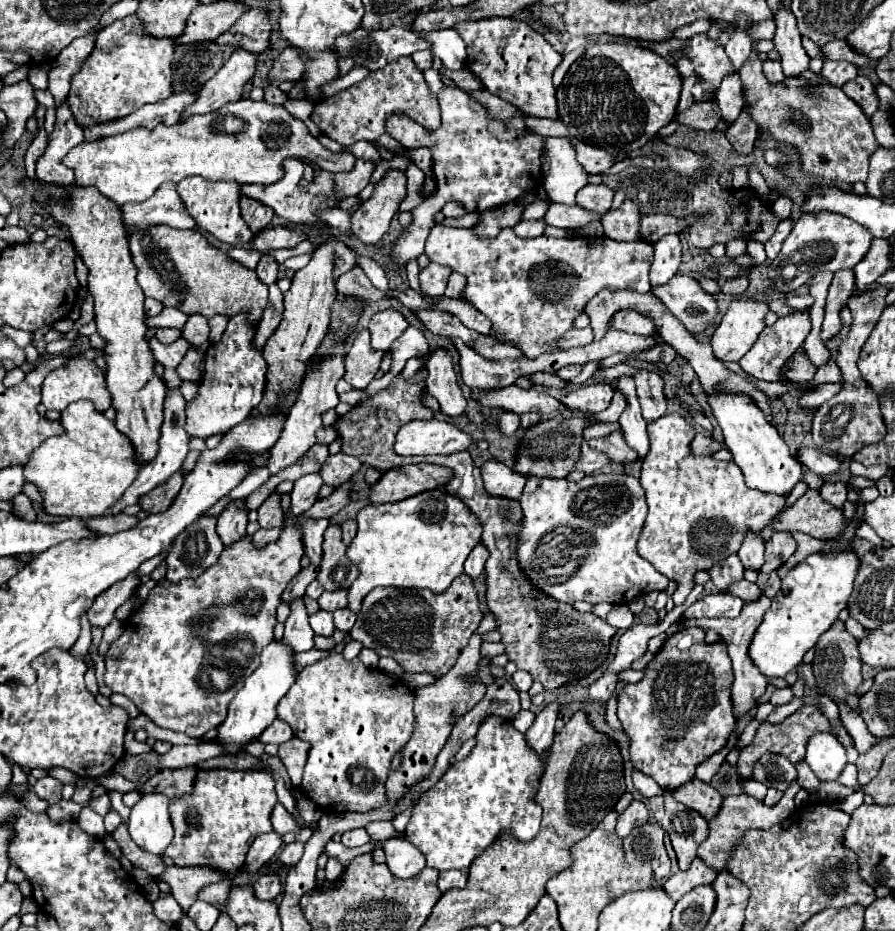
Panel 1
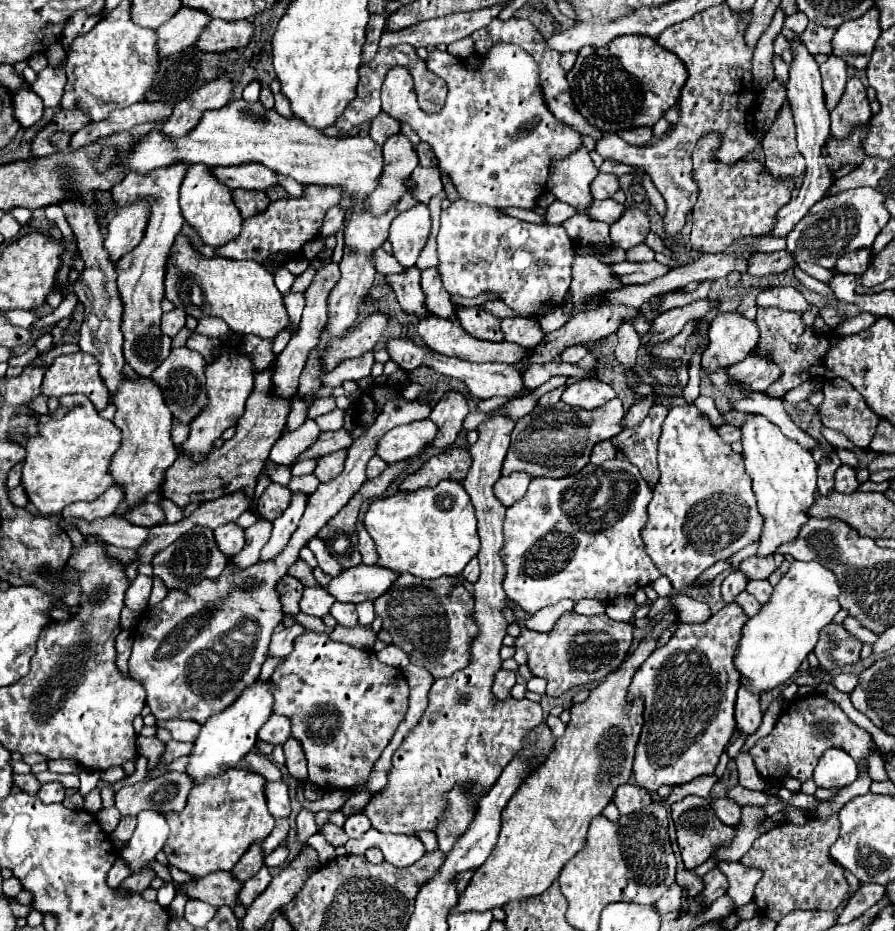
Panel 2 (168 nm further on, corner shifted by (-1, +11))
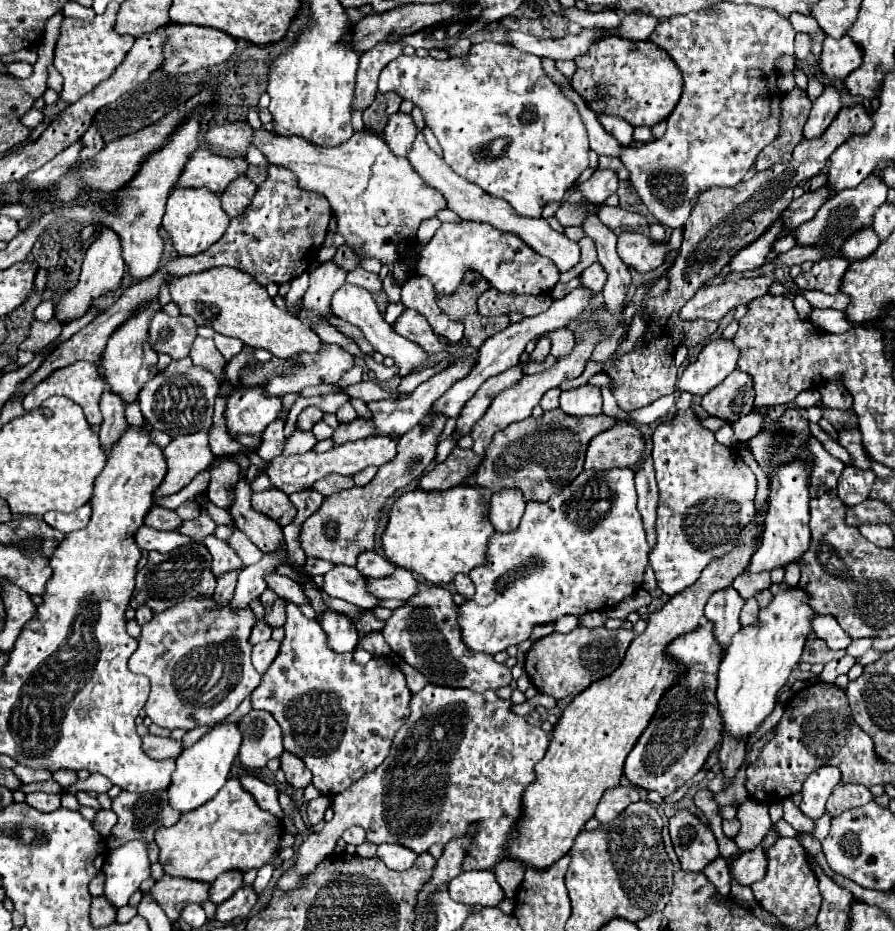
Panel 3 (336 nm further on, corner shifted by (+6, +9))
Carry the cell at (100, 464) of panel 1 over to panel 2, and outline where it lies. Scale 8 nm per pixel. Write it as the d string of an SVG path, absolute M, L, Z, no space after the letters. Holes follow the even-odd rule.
M67 394L59 398L65 408L61 418L39 424L39 434L29 438L25 450L27 458L23 462L23 486L29 500L37 506L41 514L59 514L65 506L83 500L93 502L107 488L115 484L109 464L113 454L121 444L121 430L99 416L91 400L83 394Z

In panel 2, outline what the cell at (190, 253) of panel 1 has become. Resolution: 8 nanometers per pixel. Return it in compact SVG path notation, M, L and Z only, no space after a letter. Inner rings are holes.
M179 234L171 246L165 270L165 298L183 308L197 320L203 316L223 318L235 334L257 334L275 338L287 324L283 296L273 282L273 274L267 272L255 260L231 260L219 256L203 256L193 242Z

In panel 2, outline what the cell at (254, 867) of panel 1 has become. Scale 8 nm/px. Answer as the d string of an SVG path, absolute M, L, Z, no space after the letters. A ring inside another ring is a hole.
M255 842L249 846L249 850L241 856L239 864L235 864L235 868L231 870L241 882L249 880L251 876L255 876L263 866L263 844Z

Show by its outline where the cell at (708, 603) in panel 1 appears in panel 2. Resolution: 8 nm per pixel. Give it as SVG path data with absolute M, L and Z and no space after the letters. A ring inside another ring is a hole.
M741 592L739 596L735 596L735 604L739 604L747 616L755 616L761 608L761 604L749 592Z

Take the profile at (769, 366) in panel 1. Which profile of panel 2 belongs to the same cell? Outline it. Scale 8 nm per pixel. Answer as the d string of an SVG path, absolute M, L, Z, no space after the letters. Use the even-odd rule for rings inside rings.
M753 350L745 360L729 368L729 376L749 390L765 392L775 380L779 380L781 368L771 358L761 356L757 350Z

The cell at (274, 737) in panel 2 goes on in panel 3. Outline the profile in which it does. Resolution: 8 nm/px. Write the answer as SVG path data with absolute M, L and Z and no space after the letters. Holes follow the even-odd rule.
M250 710L240 718L240 732L244 734L238 758L244 768L264 768L268 760L284 752L282 730L266 710Z

